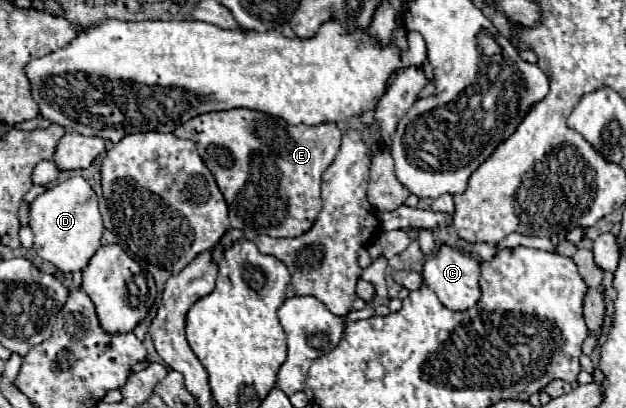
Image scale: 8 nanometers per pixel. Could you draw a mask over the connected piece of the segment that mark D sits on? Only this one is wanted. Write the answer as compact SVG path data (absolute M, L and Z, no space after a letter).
M83 176L67 178L65 182L59 182L37 196L29 204L29 226L35 234L37 254L43 260L55 264L61 272L83 270L99 250L105 230L97 206L97 196Z

